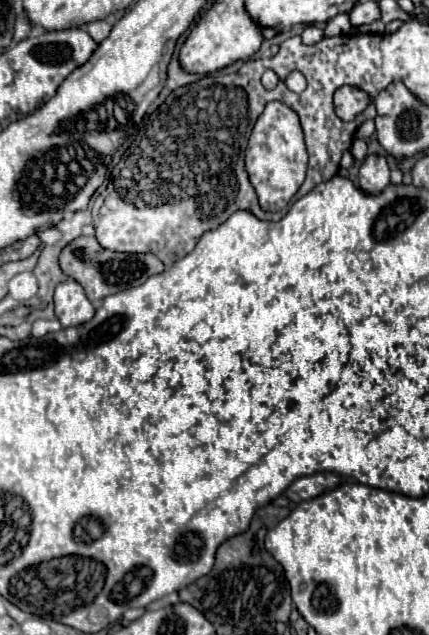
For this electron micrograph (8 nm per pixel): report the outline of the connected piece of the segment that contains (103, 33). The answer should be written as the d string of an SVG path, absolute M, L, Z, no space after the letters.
M94 21L94 23L88 25L88 35L90 35L96 43L100 43L100 41L104 41L104 39L108 37L110 29L112 29L112 27L110 27L108 21Z

